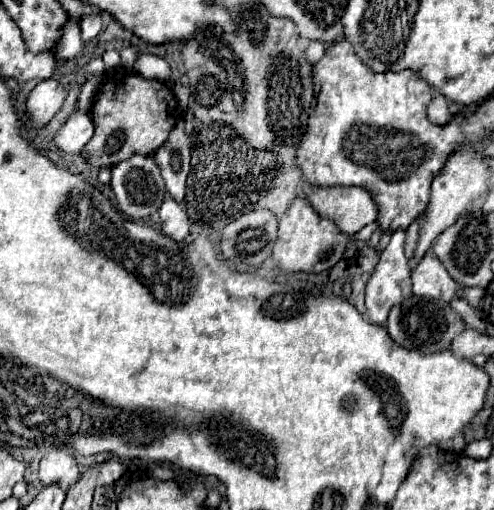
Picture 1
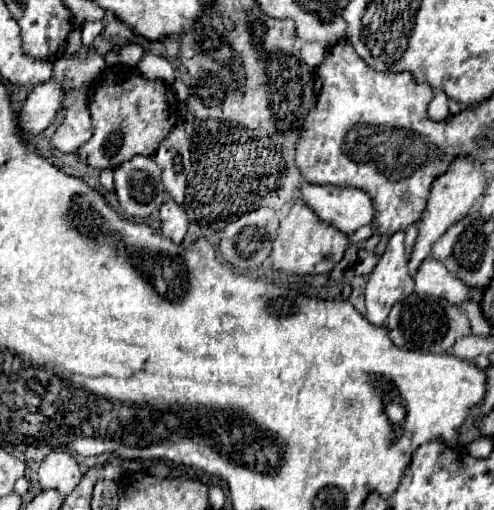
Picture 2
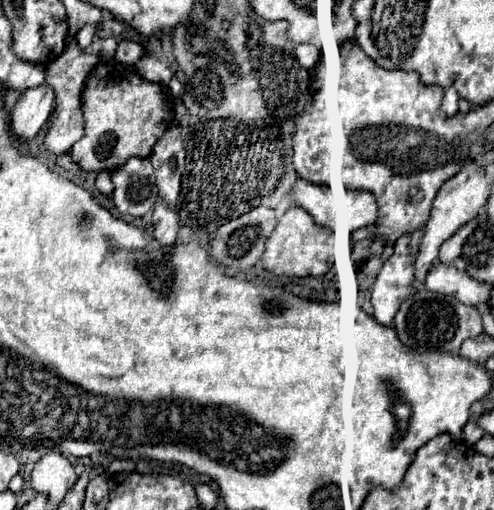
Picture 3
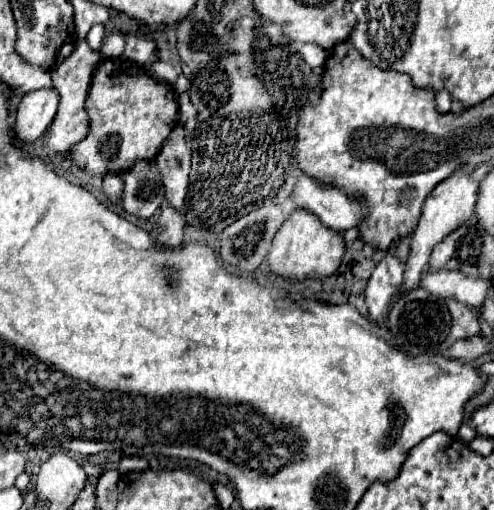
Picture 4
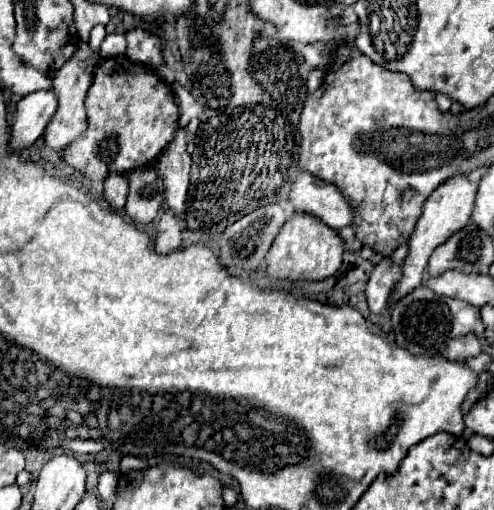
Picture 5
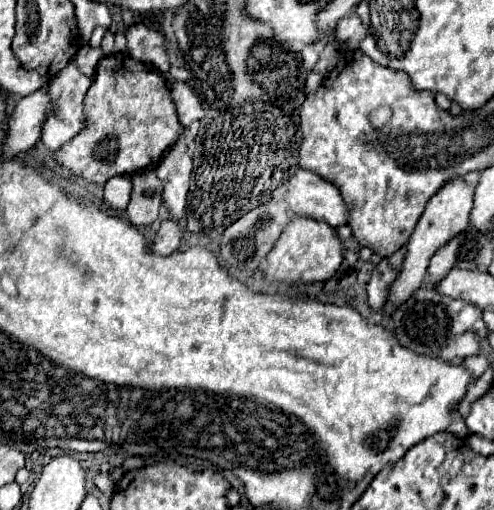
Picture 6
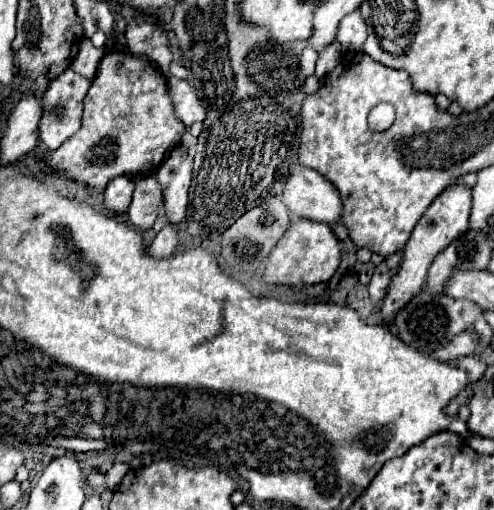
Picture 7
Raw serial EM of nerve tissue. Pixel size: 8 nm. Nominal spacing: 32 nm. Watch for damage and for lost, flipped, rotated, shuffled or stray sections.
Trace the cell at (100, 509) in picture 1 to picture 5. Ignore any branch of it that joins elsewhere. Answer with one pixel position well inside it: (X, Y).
(107, 483)

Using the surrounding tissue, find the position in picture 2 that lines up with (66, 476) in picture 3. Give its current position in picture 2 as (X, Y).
(73, 476)

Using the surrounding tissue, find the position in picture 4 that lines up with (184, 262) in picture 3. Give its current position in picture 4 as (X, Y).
(192, 261)

